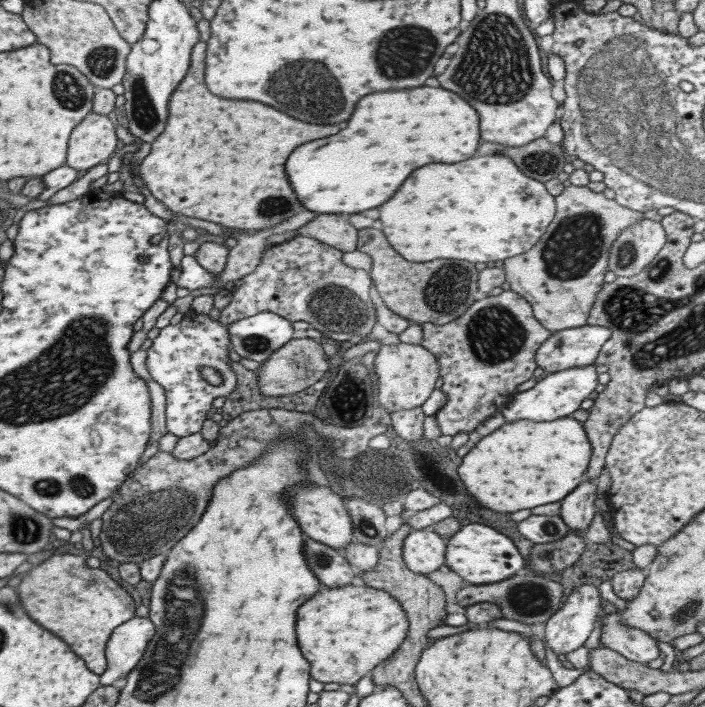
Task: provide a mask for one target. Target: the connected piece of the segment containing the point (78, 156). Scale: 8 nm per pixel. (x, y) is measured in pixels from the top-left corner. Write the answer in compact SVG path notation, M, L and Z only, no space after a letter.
M89 112L69 133L64 164L79 171L106 162L120 146L114 128L107 116Z

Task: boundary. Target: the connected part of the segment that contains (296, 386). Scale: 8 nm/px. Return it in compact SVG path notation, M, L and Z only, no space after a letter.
M293 338L271 353L256 370L256 385L263 398L287 396L315 384L328 370L328 358L319 341Z

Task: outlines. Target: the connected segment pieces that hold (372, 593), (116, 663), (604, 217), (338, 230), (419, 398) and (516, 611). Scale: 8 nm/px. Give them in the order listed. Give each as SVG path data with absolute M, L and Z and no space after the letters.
M363 586L321 588L297 610L297 646L311 664L310 678L343 687L354 685L390 657L405 638L408 627L401 606L387 591Z
M133 616L111 631L106 639L104 655L106 670L98 676L99 684L107 686L125 676L142 658L143 651L154 633L148 617Z
M569 185L565 187L559 195L554 197L554 203L556 211L553 220L547 225L545 232L539 237L539 240L535 242L527 252L512 258L504 259L502 268L502 271L504 272L504 281L508 282L509 290L512 290L530 304L533 318L551 333L568 328L577 328L586 324L595 295L599 292L601 285L604 283L602 278L605 271L607 271L609 249L611 248L612 242L624 228L635 224L638 220L643 218L643 213L629 210L624 206L619 206L614 199L605 198L602 192L591 192L586 186Z
M318 214L297 228L297 236L305 235L332 246L343 254L356 249L356 229L343 215Z
M399 342L395 345L380 345L375 352L373 370L378 382L377 402L389 414L421 406L435 388L439 376L435 357L422 345Z
M520 573L505 580L491 584L468 585L459 588L455 594L455 602L460 608L473 604L489 602L499 607L502 618L515 620L523 624L545 623L546 620L562 606L561 597L565 596L563 587L553 580L539 574Z

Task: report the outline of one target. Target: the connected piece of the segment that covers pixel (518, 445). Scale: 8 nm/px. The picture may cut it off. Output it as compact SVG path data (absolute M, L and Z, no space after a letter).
M571 417L533 422L514 420L481 438L456 466L460 482L481 506L493 512L517 512L551 504L567 496L583 480L591 445L582 424Z

